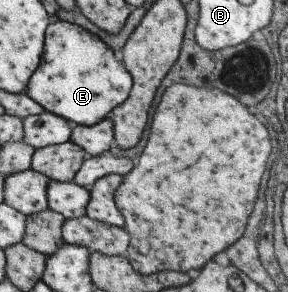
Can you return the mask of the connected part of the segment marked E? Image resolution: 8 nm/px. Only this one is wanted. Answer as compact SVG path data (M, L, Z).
M55 20L46 29L42 61L30 77L25 92L45 112L62 117L73 125L92 126L103 121L107 116L111 116L111 112L128 99L132 85L132 77L119 55L115 54L104 41L100 41L96 35L92 35L74 23Z

